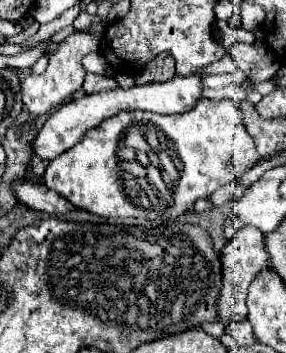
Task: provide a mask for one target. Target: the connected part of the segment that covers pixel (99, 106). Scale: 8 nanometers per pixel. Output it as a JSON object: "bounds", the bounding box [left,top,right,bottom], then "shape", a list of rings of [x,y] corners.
{"bounds":[33,75,201,159],"shape":[[[193,75],[193,77],[173,77],[165,83],[145,83],[145,85],[133,85],[129,89],[117,87],[111,91],[99,91],[93,95],[83,95],[81,99],[73,99],[69,103],[65,103],[63,107],[59,107],[53,115],[47,117],[47,121],[43,123],[41,131],[37,133],[35,141],[33,141],[33,149],[35,155],[39,155],[41,159],[55,159],[57,155],[61,155],[63,151],[71,149],[73,145],[77,145],[77,141],[81,141],[83,133],[101,125],[101,121],[113,117],[115,113],[121,111],[129,111],[129,109],[143,109],[143,111],[153,111],[153,113],[185,113],[189,109],[195,107],[195,103],[201,99],[201,77]]]}

